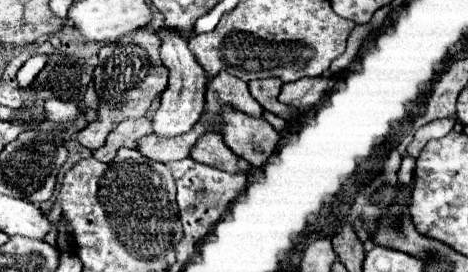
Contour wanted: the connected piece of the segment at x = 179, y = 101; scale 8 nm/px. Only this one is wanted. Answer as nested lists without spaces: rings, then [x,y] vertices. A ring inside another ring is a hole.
[[[160,29],[158,35],[162,37],[162,47],[160,47],[160,57],[164,65],[170,71],[170,83],[168,89],[162,93],[162,103],[160,109],[152,117],[154,133],[162,137],[176,137],[192,129],[192,125],[202,117],[204,113],[204,97],[206,97],[206,71],[200,67],[192,51],[188,49],[188,39],[184,39],[180,33],[170,31],[170,29]]]

